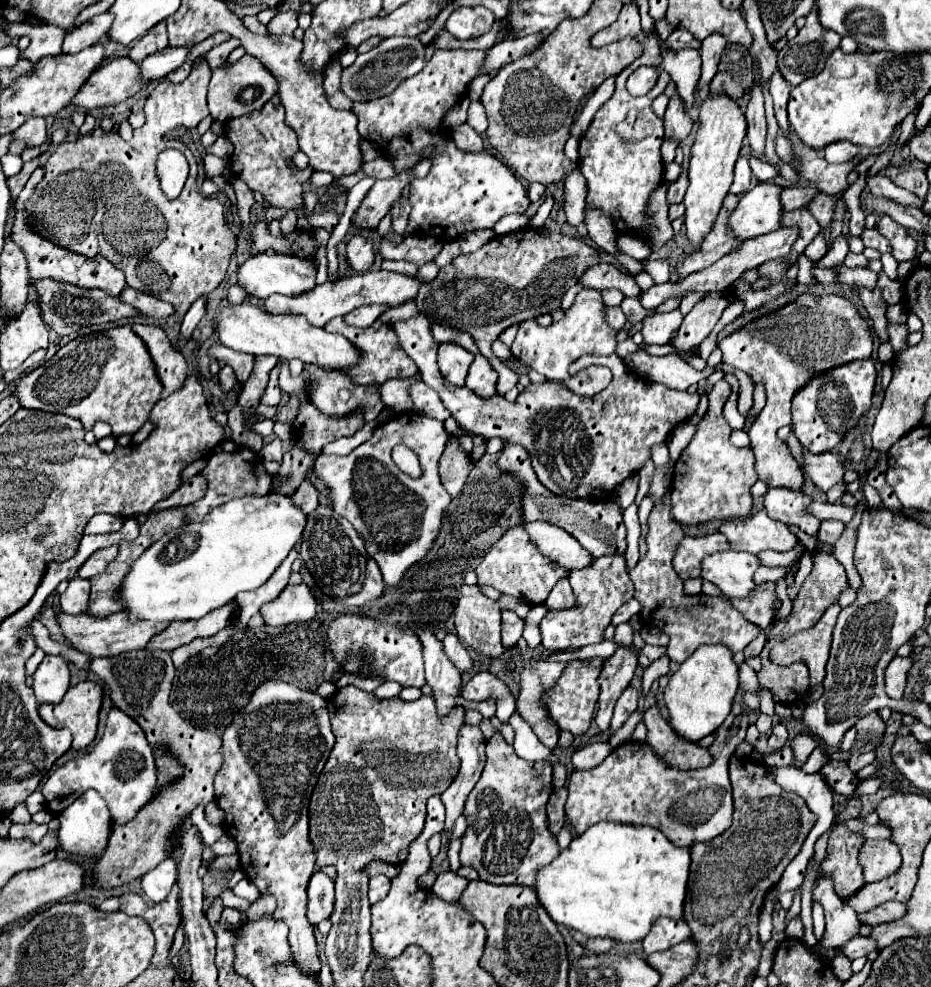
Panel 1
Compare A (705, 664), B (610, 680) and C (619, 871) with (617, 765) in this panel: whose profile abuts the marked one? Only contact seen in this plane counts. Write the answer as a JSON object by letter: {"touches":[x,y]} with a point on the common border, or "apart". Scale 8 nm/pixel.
{"A":{"touches":[725,718]},"B":"apart","C":{"touches":[634,825]}}

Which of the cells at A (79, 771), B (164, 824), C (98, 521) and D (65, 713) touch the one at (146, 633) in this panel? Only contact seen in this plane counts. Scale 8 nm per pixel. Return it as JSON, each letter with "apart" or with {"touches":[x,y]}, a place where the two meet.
{"A":"apart","B":{"touches":[118,653]},"C":"apart","D":"apart"}

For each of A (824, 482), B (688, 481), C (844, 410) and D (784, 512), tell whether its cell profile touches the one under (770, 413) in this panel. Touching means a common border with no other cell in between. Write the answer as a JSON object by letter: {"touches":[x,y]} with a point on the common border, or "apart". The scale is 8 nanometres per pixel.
{"A":{"touches":[804,473]},"B":{"touches":[754,461]},"C":{"touches":[819,376]},"D":{"touches":[785,486]}}

